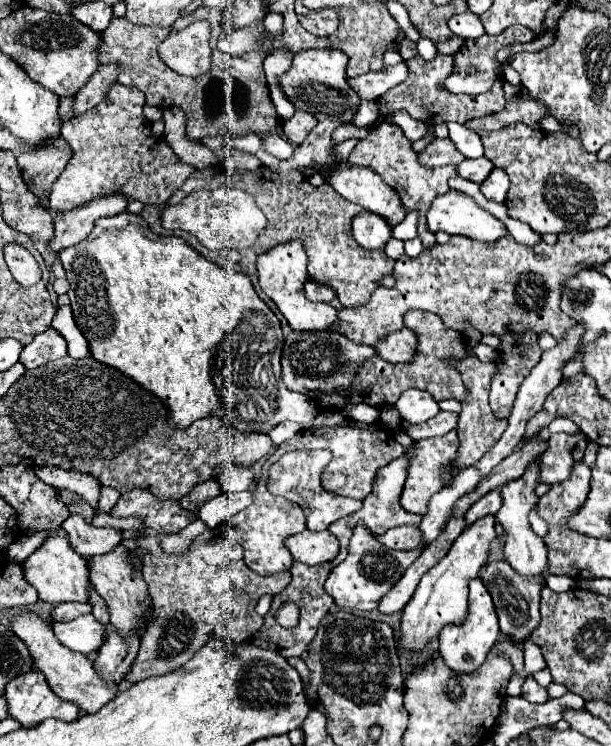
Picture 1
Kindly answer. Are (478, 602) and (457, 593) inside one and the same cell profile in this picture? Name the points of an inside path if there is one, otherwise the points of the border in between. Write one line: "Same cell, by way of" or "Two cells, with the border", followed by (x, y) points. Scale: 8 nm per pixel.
Two cells, with the border (438, 639), (443, 628), (461, 625), (467, 619), (469, 615), (469, 584), (479, 577)

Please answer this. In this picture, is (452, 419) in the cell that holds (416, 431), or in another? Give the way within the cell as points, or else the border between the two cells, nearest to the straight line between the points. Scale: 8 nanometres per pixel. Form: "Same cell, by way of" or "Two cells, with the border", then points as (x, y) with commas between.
Same cell, by way of (435, 430), (451, 420)

